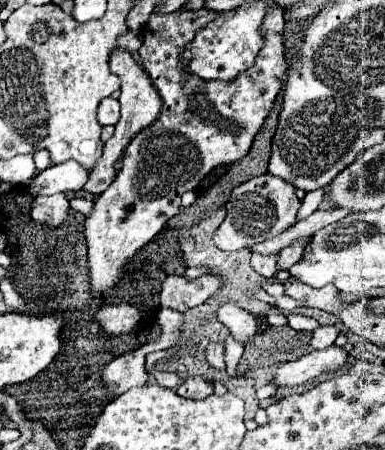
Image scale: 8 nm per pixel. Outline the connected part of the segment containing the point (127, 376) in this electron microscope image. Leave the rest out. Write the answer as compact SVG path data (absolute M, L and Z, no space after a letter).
M141 348L115 358L109 366L111 366L111 372L105 372L103 380L105 384L109 384L107 390L115 394L123 394L129 388L143 386L149 378L149 372L145 368L145 354L141 352Z

